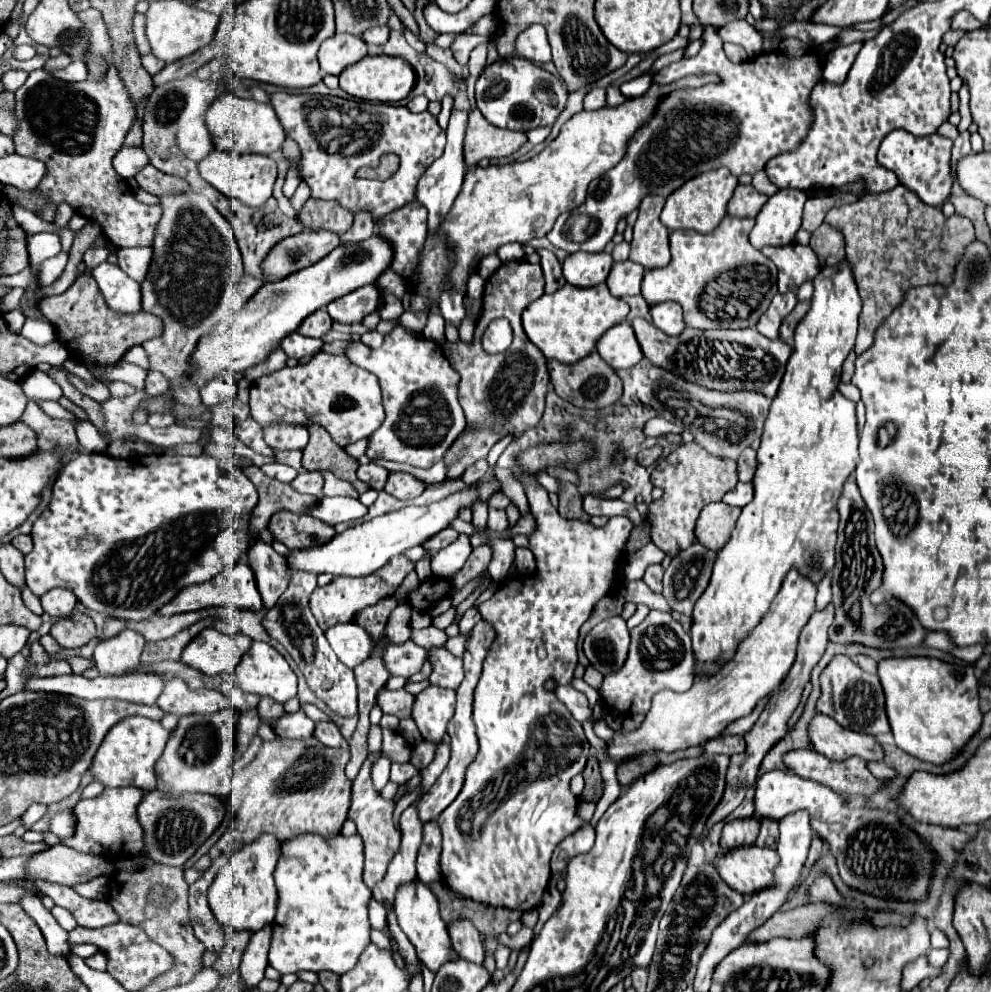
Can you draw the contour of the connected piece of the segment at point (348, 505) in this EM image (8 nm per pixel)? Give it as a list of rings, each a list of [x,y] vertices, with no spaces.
[[[324,497],[314,509],[314,517],[336,525],[342,521],[356,521],[364,517],[366,511],[368,509],[354,497]]]

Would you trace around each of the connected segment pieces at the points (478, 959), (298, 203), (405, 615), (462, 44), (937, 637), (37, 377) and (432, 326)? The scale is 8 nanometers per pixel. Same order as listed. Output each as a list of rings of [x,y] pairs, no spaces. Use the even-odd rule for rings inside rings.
[[[454,921],[448,923],[450,941],[458,955],[466,961],[472,961],[476,965],[484,965],[484,947],[480,943],[480,933],[470,921]]]
[[[304,181],[298,185],[298,189],[296,189],[296,193],[292,195],[292,207],[294,207],[294,211],[298,213],[300,211],[300,207],[304,205],[304,201],[310,197],[310,193],[308,193],[308,185],[304,185]]]
[[[400,603],[388,623],[386,623],[386,639],[394,641],[394,643],[404,643],[410,639],[412,627],[410,627],[410,615],[412,615],[412,607],[408,607],[408,603]]]
[[[460,35],[454,43],[452,43],[452,51],[454,51],[454,57],[458,59],[458,63],[468,63],[468,55],[470,55],[470,51],[476,47],[476,45],[480,45],[480,43],[484,43],[486,39],[484,37],[480,37],[480,35]]]
[[[942,631],[928,632],[923,646],[936,648],[942,651],[949,651],[956,647],[948,635]]]
[[[32,371],[22,379],[22,389],[28,395],[28,399],[38,401],[38,399],[60,399],[62,397],[62,389],[58,387],[58,383],[54,379],[48,377],[48,373],[42,371]]]
[[[430,314],[423,329],[423,335],[427,339],[441,343],[445,340],[445,320],[441,315]]]

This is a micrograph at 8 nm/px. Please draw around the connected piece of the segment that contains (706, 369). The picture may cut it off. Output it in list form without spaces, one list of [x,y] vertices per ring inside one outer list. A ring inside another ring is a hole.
[[[634,319],[632,327],[644,357],[648,357],[652,365],[660,365],[662,369],[668,369],[670,373],[684,377],[684,381],[692,381],[700,387],[712,391],[724,391],[724,393],[748,389],[748,391],[764,393],[764,397],[772,399],[782,381],[786,361],[792,353],[792,347],[786,345],[782,339],[766,339],[764,335],[756,333],[754,327],[714,329],[714,331],[686,327],[676,337],[662,333],[646,319]]]

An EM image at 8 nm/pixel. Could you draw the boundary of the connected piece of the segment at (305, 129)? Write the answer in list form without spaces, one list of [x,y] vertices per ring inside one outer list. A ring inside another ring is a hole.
[[[282,91],[270,95],[270,105],[286,135],[300,145],[302,161],[298,169],[310,185],[312,197],[336,199],[350,211],[370,209],[374,219],[412,201],[418,179],[444,153],[446,131],[428,111],[410,113],[402,105]],[[384,153],[396,153],[400,157],[400,167],[388,181],[356,177],[360,167],[378,167]]]

